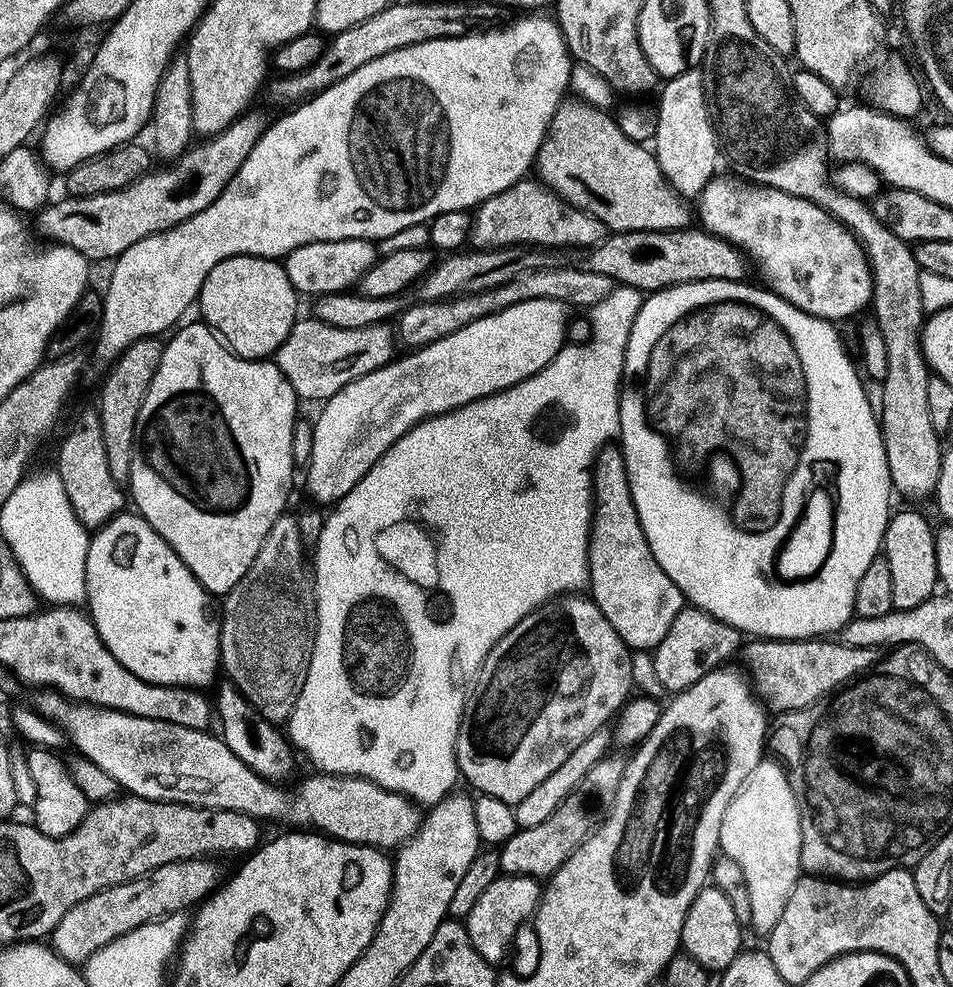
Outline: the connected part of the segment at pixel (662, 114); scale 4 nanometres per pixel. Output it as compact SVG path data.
M689 70L671 77L664 89L661 87L660 108L655 109L656 131L654 137L654 151L661 174L668 179L668 185L677 192L681 198L699 197L700 192L717 175L717 162L721 159L720 146L716 142L716 131L708 117L708 103L704 100L704 78L699 71Z

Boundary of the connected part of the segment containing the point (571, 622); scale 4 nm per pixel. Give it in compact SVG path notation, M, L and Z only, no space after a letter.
M561 594L544 604L539 604L533 612L526 614L526 618L522 618L518 622L518 626L510 629L494 645L490 654L486 654L484 664L480 668L474 681L474 687L464 705L464 717L460 719L460 733L456 739L456 767L459 775L463 779L465 776L477 788L475 791L481 796L500 798L502 802L513 806L522 802L522 798L526 798L526 794L530 794L530 790L534 790L534 786L538 786L538 782L542 782L548 775L554 774L554 770L558 770L558 766L562 766L562 762L566 762L566 758L570 758L570 754L574 754L574 750L578 750L578 746L582 746L582 742L586 742L590 738L590 734L601 731L605 727L604 723L608 719L611 721L629 699L628 691L632 688L633 653L628 645L622 642L618 630L614 630L614 626L610 626L610 622L606 622L602 610L598 610L596 603L587 595L580 595L584 594Z

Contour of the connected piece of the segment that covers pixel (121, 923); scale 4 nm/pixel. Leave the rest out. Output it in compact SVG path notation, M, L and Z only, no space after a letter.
M197 858L195 860L179 860L166 866L158 866L145 876L139 876L125 884L115 884L98 894L90 894L78 906L66 910L62 922L52 932L51 947L73 966L83 965L102 946L114 942L127 932L134 932L138 926L149 920L158 920L162 916L175 916L183 913L183 908L191 909L212 895L221 883L222 875L216 869L212 858Z

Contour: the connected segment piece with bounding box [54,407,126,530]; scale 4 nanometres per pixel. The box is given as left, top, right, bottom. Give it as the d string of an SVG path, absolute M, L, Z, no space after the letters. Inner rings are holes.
M95 407L88 408L72 424L72 429L60 444L60 453L56 456L54 470L62 478L62 486L66 490L66 498L70 498L70 506L80 523L89 530L99 530L112 519L113 516L125 511L126 492L122 489L121 481L110 474L110 462L106 462L106 442L102 442L102 426L100 414Z

